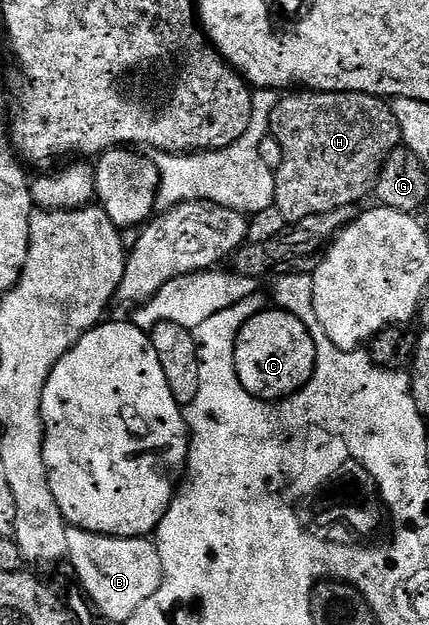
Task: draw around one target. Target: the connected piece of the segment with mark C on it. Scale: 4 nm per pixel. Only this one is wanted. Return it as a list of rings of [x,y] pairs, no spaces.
[[[267,309],[252,317],[239,330],[234,364],[240,385],[244,385],[248,393],[258,399],[277,401],[299,391],[312,377],[316,345],[300,317],[281,309]]]

